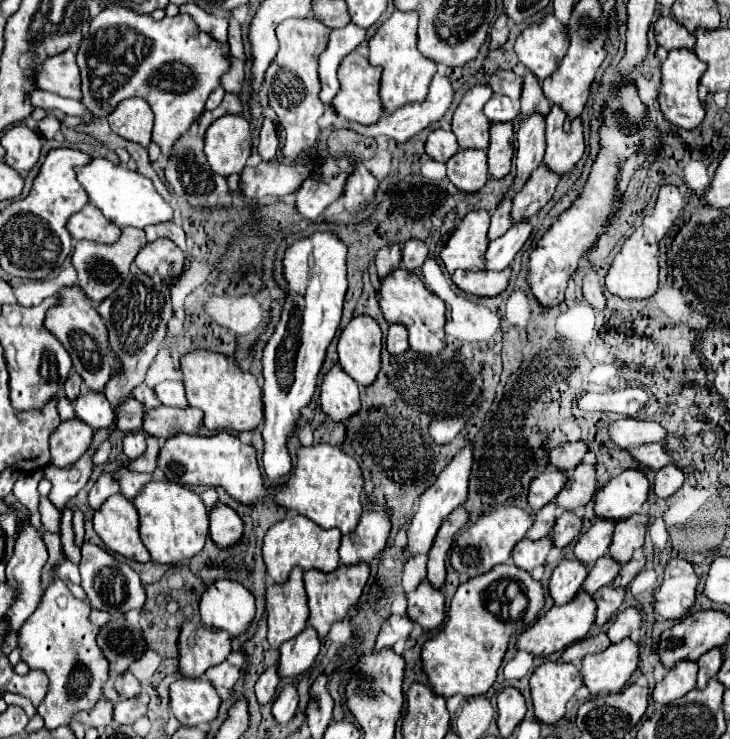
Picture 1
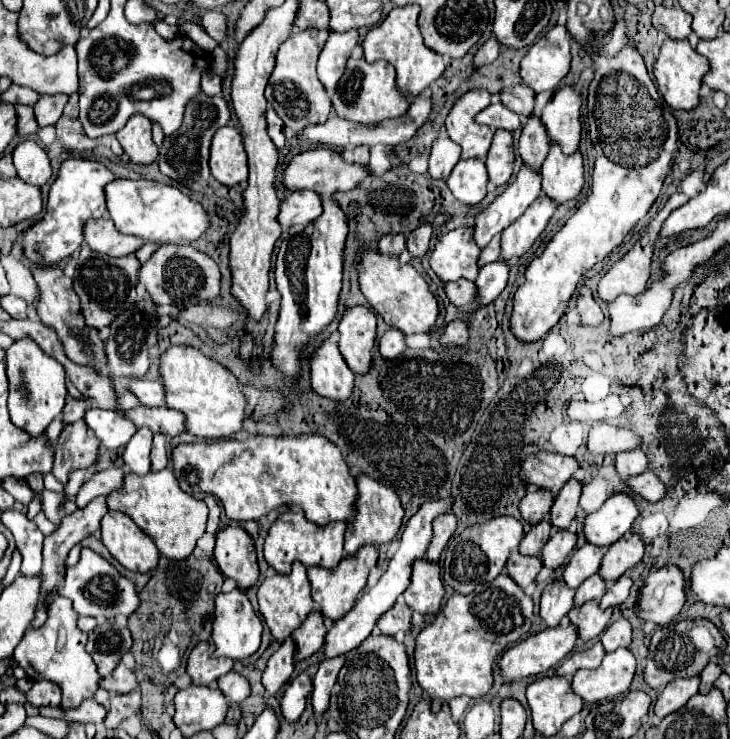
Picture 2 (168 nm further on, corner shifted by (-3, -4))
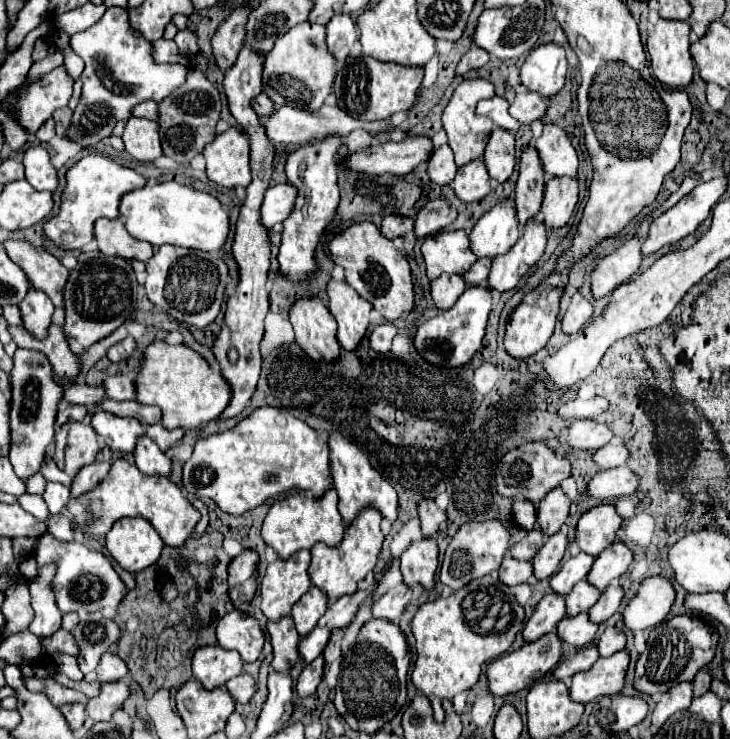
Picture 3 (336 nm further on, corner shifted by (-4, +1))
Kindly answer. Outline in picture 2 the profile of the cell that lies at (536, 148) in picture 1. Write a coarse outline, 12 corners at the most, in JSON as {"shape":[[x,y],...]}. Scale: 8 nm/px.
{"shape":[[539,170],[517,178],[477,216],[475,242],[517,220],[541,194]]}

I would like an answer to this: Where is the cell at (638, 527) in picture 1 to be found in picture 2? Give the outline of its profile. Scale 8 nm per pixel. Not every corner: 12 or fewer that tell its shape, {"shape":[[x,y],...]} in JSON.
{"shape":[[627,532],[603,556],[599,574],[615,582],[643,558],[639,534]]}

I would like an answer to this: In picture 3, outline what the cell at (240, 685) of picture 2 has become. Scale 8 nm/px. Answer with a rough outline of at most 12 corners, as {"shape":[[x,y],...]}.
{"shape":[[240,673],[226,683],[238,703],[248,703],[256,691],[256,681]]}

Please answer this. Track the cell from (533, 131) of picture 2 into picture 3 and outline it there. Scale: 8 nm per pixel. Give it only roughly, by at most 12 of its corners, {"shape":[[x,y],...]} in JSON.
{"shape":[[536,151],[522,153],[516,183],[520,227],[540,213],[544,171]]}

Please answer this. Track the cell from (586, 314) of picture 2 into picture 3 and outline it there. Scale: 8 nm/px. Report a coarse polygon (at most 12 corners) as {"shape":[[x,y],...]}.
{"shape":[[580,293],[562,317],[562,331],[566,335],[578,329],[592,317],[592,303]]}

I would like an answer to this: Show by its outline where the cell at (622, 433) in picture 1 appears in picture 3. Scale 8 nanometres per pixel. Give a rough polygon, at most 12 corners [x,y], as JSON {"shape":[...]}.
{"shape":[[574,421],[560,437],[572,449],[596,451],[612,441],[604,423]]}

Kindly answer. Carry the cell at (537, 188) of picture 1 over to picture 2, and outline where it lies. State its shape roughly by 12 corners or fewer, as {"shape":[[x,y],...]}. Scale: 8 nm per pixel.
{"shape":[[543,194],[501,234],[501,258],[525,254],[557,204]]}

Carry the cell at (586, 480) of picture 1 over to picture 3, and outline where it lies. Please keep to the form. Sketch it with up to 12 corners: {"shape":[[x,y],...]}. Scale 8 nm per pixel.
{"shape":[[560,487],[536,507],[540,531],[550,537],[568,519],[572,501]]}

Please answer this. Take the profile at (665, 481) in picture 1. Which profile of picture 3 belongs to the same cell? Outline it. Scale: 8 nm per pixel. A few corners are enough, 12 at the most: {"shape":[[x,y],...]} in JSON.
{"shape":[[626,465],[598,471],[586,493],[598,501],[628,497],[638,477]]}

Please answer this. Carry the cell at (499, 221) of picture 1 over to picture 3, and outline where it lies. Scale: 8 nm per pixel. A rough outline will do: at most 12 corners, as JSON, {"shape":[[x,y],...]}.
{"shape":[[478,259],[462,275],[466,287],[484,285],[490,259]]}

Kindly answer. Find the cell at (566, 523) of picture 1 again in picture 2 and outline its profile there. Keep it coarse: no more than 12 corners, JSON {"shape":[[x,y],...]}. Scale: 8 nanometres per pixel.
{"shape":[[557,530],[543,548],[543,564],[559,568],[577,534]]}

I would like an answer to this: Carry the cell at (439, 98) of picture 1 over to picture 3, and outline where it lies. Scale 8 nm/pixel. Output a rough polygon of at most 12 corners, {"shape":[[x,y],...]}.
{"shape":[[290,105],[260,117],[272,143],[304,145],[354,129],[378,133],[390,121],[358,121],[340,107]]}

